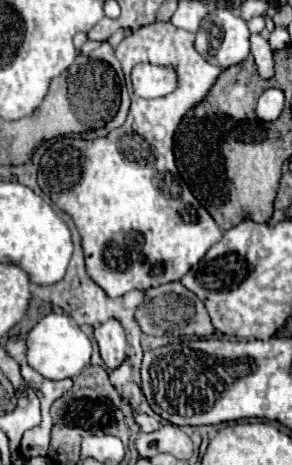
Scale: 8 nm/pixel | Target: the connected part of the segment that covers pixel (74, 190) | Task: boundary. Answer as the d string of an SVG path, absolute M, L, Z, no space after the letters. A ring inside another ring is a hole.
M162 21L127 35L124 39L138 39L138 51L116 51L132 97L126 123L94 141L68 135L60 137L44 151L40 161L42 191L74 219L82 235L86 271L110 297L120 297L130 289L150 289L180 281L222 239L222 231L214 219L182 181L174 159L174 133L180 119L196 103L204 101L204 95L208 95L212 83L224 71L222 67L210 65L194 49L194 37L194 33ZM154 35L158 43L150 47L148 39ZM138 61L174 65L180 79L178 89L164 99L136 99L130 69ZM160 143L164 143L164 155L160 155Z

